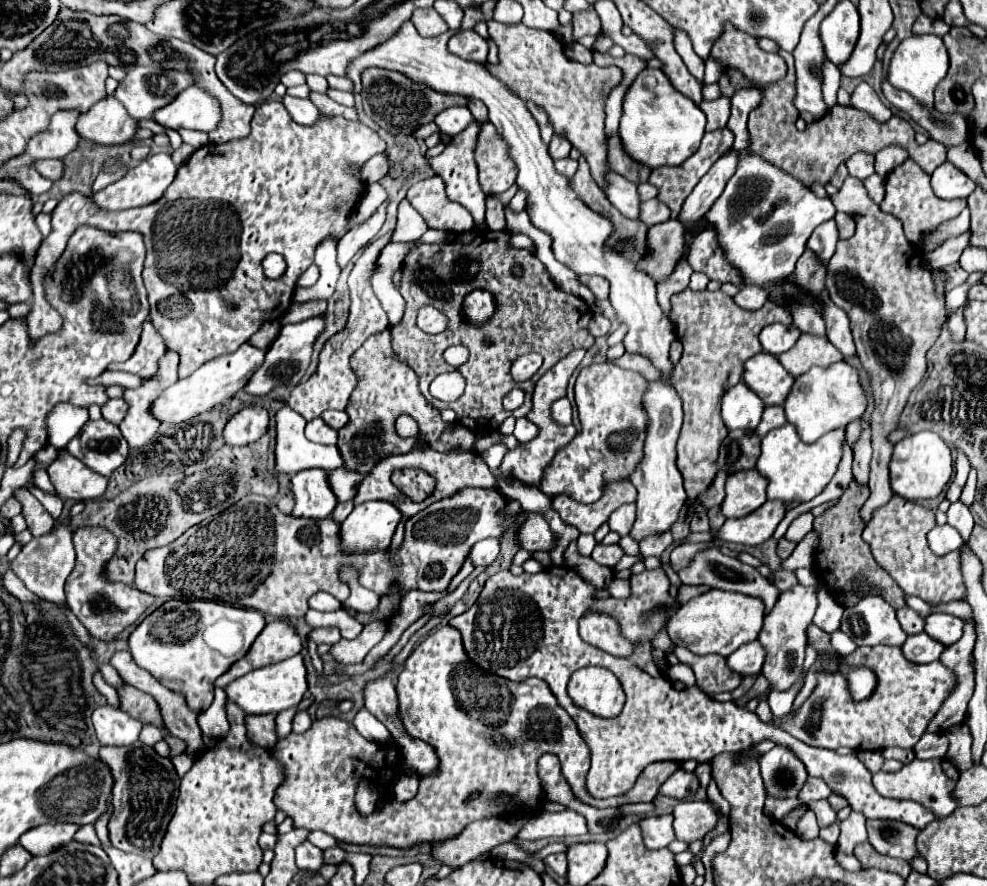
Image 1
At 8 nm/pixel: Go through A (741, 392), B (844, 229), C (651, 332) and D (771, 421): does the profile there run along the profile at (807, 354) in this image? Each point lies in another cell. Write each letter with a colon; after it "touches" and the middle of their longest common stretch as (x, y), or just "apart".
A: apart
B: apart
C: apart
D: apart

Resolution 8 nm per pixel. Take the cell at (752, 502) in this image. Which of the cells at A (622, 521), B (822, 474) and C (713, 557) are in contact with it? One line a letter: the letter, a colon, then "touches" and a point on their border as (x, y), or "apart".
A: apart
B: touches (766, 479)
C: apart

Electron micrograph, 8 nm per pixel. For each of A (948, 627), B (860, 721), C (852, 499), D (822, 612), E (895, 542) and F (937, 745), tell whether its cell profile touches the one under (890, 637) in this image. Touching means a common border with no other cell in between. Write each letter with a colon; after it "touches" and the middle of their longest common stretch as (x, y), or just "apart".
A: apart
B: touches (880, 644)
C: touches (888, 602)
D: touches (841, 617)
E: apart
F: apart

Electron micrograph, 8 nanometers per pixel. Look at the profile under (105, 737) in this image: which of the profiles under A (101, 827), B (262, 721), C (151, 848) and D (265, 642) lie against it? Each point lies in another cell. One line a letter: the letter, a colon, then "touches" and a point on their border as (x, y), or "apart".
A: apart
B: apart
C: touches (120, 745)
D: apart

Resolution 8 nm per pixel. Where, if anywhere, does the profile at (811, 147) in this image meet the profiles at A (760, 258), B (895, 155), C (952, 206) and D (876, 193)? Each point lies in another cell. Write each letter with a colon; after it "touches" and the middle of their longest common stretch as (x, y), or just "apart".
A: touches (751, 141)
B: touches (895, 144)
C: touches (920, 165)
D: apart

